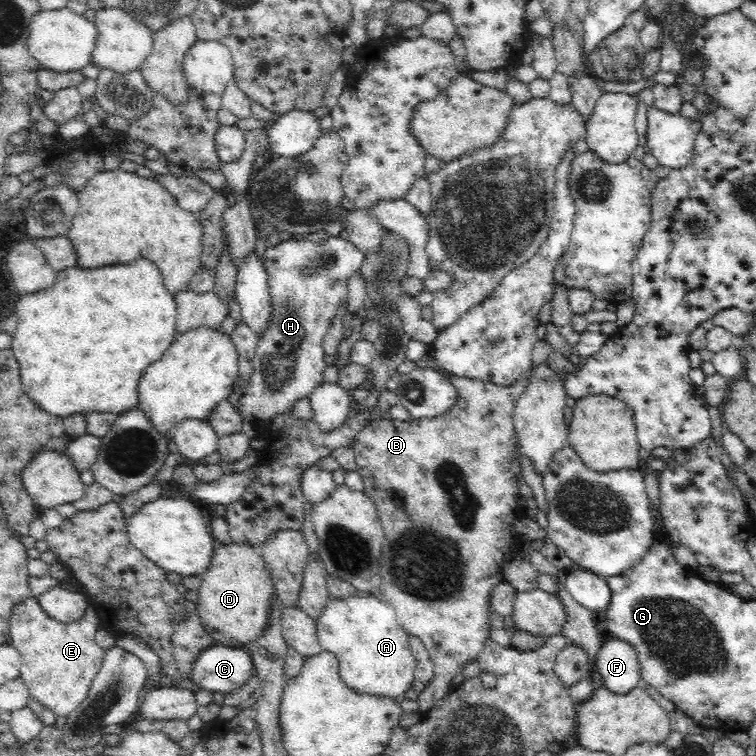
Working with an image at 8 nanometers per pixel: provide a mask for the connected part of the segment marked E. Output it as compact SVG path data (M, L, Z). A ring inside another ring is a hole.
M36 596L26 597L12 609L9 644L16 647L21 656L19 678L29 694L56 717L67 717L80 706L103 664L105 649L94 641L99 626L96 611L90 604L84 616L72 623L56 622L39 606Z

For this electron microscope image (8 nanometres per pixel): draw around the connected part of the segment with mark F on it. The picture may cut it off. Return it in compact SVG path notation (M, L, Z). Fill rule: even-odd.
M624 639L606 640L595 656L593 672L599 685L616 694L628 694L642 683L639 658Z

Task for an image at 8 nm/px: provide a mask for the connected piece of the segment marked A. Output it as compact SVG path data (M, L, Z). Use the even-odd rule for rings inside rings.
M372 592L360 595L350 595L344 599L332 596L317 619L317 639L323 650L334 654L339 662L339 677L348 687L355 691L370 695L386 695L396 703L401 703L406 692L412 689L415 661L409 645L410 636L400 626L394 607L375 597Z

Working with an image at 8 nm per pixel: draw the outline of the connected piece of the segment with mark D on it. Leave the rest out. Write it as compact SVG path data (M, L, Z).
M224 543L214 548L210 565L200 574L196 610L204 629L216 645L244 649L267 629L273 580L263 555L250 543Z

